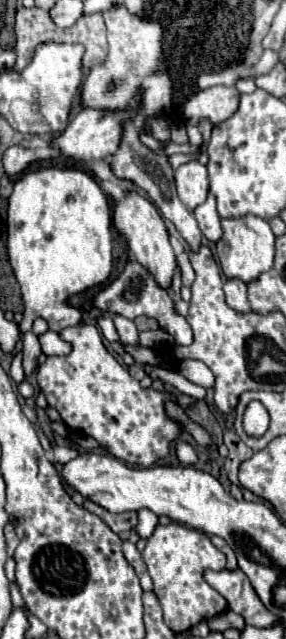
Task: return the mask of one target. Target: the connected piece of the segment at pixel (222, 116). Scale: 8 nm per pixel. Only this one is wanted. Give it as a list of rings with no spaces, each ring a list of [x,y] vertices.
[[[211,86],[197,90],[183,104],[185,124],[199,124],[209,120],[211,124],[225,122],[235,114],[239,106],[239,92],[235,86]]]

